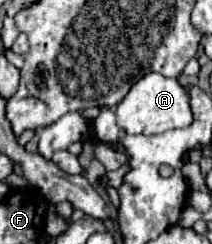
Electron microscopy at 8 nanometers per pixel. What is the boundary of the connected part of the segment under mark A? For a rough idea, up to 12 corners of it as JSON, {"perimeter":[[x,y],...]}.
{"perimeter":[[150,72],[118,104],[126,134],[150,136],[192,122],[176,78]]}

